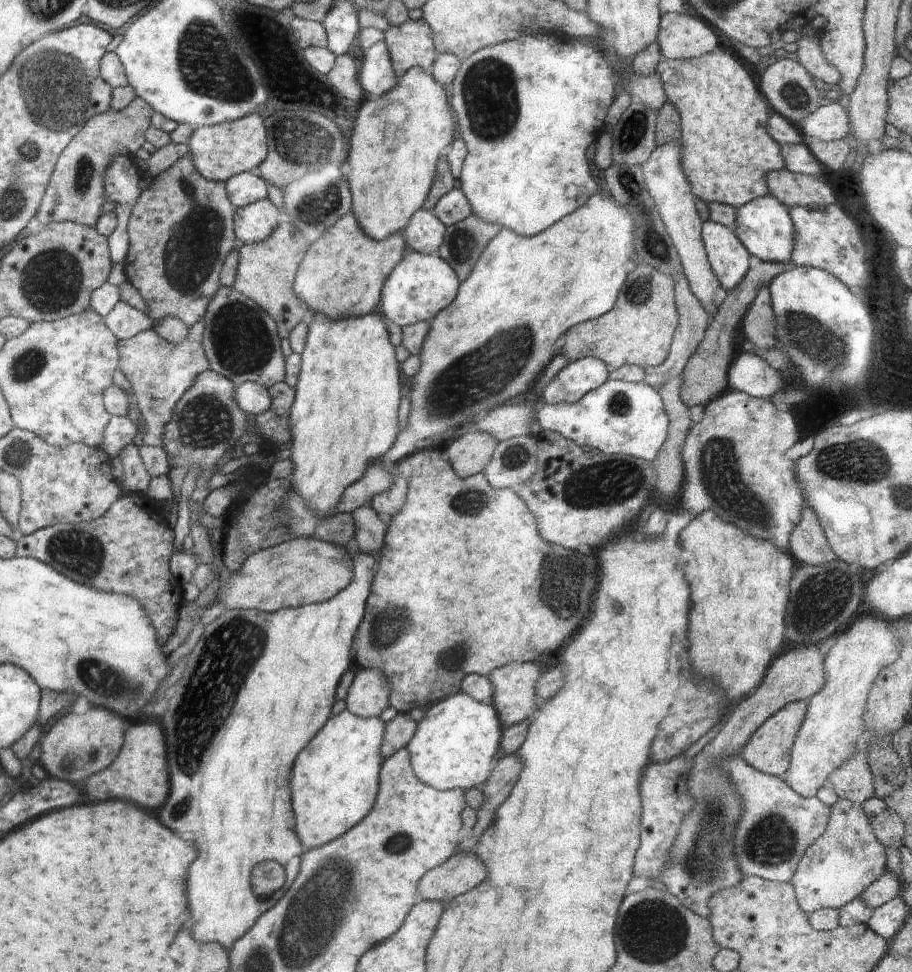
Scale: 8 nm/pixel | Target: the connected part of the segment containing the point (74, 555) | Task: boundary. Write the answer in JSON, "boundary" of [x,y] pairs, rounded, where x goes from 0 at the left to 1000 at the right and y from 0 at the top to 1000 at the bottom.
{"boundary":[[[160,508],[138,509],[127,514],[107,533],[87,538],[64,538],[45,543],[19,558],[18,573],[35,573],[57,584],[112,607],[125,607],[149,616],[162,630],[177,660],[193,648],[201,603],[191,595],[185,577],[191,570],[192,547],[185,543],[172,516]]]}

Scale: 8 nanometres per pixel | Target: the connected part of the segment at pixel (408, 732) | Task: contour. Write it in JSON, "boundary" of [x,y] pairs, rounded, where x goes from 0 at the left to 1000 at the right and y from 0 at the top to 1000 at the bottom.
{"boundary":[[[436,734],[423,744],[422,763],[419,764],[419,778],[434,777],[440,770],[446,769],[457,753],[457,744],[448,734]]]}

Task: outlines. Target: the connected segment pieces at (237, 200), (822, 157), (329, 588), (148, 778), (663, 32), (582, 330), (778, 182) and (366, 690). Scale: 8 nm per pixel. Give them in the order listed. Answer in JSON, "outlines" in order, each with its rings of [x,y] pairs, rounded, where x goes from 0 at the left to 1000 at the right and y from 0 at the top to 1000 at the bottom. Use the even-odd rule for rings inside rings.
{"outlines":[[[[281,177],[257,180],[248,187],[248,195],[259,214],[263,214],[293,203],[293,187]]],[[[887,141],[882,144],[882,148],[905,175],[912,175],[912,177],[919,177],[921,173],[924,173],[928,160],[930,160],[933,153],[928,143],[900,145]]],[[[341,551],[320,553],[313,559],[281,567],[265,581],[264,587],[243,599],[238,617],[248,627],[292,628],[322,626],[352,620],[373,611],[386,600],[386,575],[379,566]]],[[[151,742],[145,744],[143,751],[138,753],[137,765],[133,769],[127,784],[121,786],[121,790],[115,790],[112,794],[99,797],[95,801],[94,813],[98,823],[101,821],[116,823],[118,819],[123,819],[123,821],[136,819],[147,825],[149,825],[149,821],[154,821],[154,825],[158,823],[158,827],[160,827],[160,819],[171,821],[171,823],[180,821],[184,817],[184,790],[182,790],[182,770],[180,770],[178,751],[171,745]],[[118,796],[127,796],[121,813],[116,809]],[[140,798],[147,798],[147,800],[140,800]]],[[[737,11],[724,17],[719,43],[731,61],[766,59],[787,47],[785,35],[770,19]]],[[[704,270],[689,282],[669,321],[630,333],[620,342],[621,353],[614,363],[621,365],[624,372],[640,367],[661,370],[669,382],[684,376],[708,379],[726,374],[736,359],[745,330],[739,301],[740,288],[734,282],[721,280]]],[[[860,173],[841,177],[839,188],[843,199],[864,214],[880,212],[895,215],[917,209],[904,183],[870,178]]],[[[396,686],[389,691],[380,712],[380,729],[394,738],[416,738],[425,726],[425,697],[412,686]]]]}

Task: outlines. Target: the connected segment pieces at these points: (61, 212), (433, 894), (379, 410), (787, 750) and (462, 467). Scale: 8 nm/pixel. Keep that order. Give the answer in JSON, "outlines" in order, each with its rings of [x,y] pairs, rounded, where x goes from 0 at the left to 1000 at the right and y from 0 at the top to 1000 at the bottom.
{"outlines":[[[[149,100],[137,112],[121,112],[96,123],[92,134],[67,156],[58,183],[55,184],[45,216],[39,224],[53,233],[55,229],[78,228],[103,234],[112,222],[112,211],[118,206],[114,183],[125,163],[145,160],[156,150],[159,136],[168,126],[168,111]]],[[[504,876],[480,892],[469,896],[457,916],[462,924],[491,929],[524,912],[535,895],[518,876]]],[[[343,322],[338,328],[338,345],[332,362],[330,363],[330,380],[326,391],[325,399],[325,412],[319,420],[318,424],[318,436],[320,436],[320,453],[318,457],[318,470],[320,473],[320,488],[318,488],[319,502],[326,507],[328,511],[334,512],[339,516],[339,523],[343,524],[344,528],[348,528],[349,532],[355,532],[361,529],[366,523],[368,523],[371,515],[379,504],[391,494],[395,494],[401,490],[405,486],[405,481],[414,477],[413,472],[417,469],[421,469],[422,465],[428,463],[432,453],[434,453],[434,447],[436,447],[436,416],[439,416],[439,403],[444,401],[439,397],[439,379],[436,379],[436,372],[434,372],[434,366],[432,366],[432,356],[427,349],[423,334],[419,333],[419,329],[414,327],[417,322],[406,322],[405,324],[395,327],[375,327],[363,328],[355,322]]],[[[871,721],[859,726],[853,733],[850,733],[842,741],[839,741],[829,753],[818,762],[813,774],[815,781],[823,788],[840,795],[859,799],[864,792],[867,779],[867,770],[871,767],[876,749],[882,741],[885,731],[883,721]]],[[[523,442],[511,444],[486,462],[503,491],[511,492],[529,487],[541,473],[548,454],[541,447]]]]}

